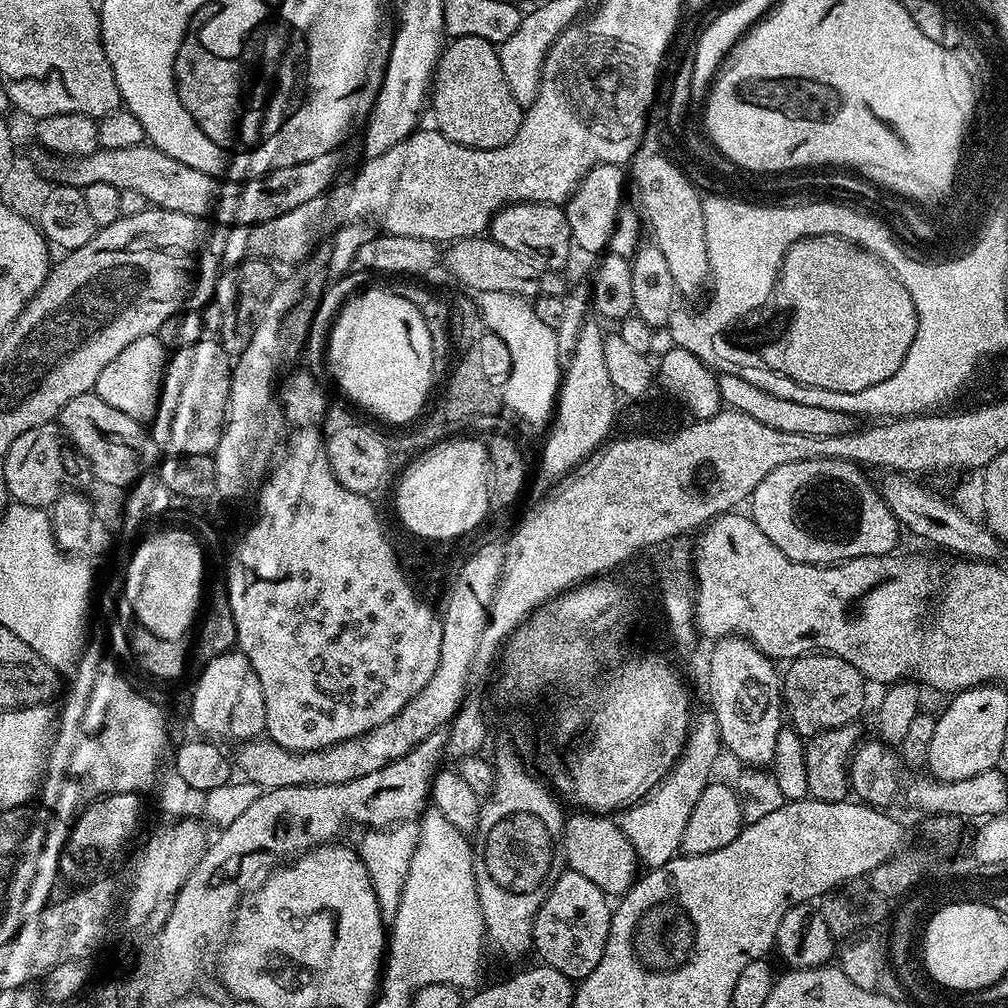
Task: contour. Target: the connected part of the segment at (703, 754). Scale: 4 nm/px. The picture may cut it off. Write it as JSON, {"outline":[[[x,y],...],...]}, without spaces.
{"outline":[[[704,710],[700,717],[693,719],[688,726],[688,737],[684,748],[670,769],[668,776],[662,778],[649,790],[648,795],[623,809],[618,823],[630,846],[634,846],[637,861],[645,869],[661,868],[682,852],[682,834],[686,834],[686,822],[690,822],[690,810],[694,802],[702,798],[702,790],[710,783],[708,776],[716,759],[722,753],[718,722],[710,710]]]}

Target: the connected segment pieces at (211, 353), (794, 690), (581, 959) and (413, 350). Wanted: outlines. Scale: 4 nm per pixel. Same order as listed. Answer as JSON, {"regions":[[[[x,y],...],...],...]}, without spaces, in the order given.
{"regions":[[[[211,338],[171,353],[164,369],[164,382],[160,385],[160,405],[156,417],[150,421],[152,441],[164,456],[207,456],[215,453],[220,435],[224,433],[232,365],[233,361],[226,354],[226,350]]],[[[831,654],[800,656],[782,672],[782,708],[787,723],[802,738],[859,721],[866,681],[850,662]]],[[[571,870],[561,871],[546,902],[538,910],[532,927],[532,946],[543,963],[562,970],[574,982],[585,980],[602,962],[606,938],[610,934],[613,905],[609,897],[590,878]]],[[[387,287],[372,288],[361,291],[359,294],[352,297],[347,304],[340,310],[340,315],[336,317],[335,323],[331,328],[331,333],[327,341],[326,360],[330,365],[330,376],[336,379],[336,384],[353,400],[356,404],[361,404],[364,408],[369,408],[376,416],[381,416],[384,420],[389,420],[392,424],[406,424],[411,425],[416,419],[415,416],[419,414],[424,408],[424,403],[428,400],[428,391],[434,387],[432,378],[432,343],[430,342],[430,330],[426,330],[426,322],[422,318],[420,310],[406,302],[406,298],[402,298],[398,294],[394,294]]]]}

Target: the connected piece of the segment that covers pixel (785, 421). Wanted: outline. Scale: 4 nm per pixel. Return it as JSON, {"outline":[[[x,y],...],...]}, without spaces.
{"outline":[[[721,375],[719,385],[723,403],[731,411],[750,414],[750,418],[762,422],[762,426],[770,426],[770,430],[786,430],[786,434],[810,434],[810,438],[830,438],[830,434],[846,434],[854,428],[854,417],[849,412],[826,410],[826,406],[802,406],[802,402],[774,398],[774,394],[758,386],[750,386],[750,382],[735,375]]]}

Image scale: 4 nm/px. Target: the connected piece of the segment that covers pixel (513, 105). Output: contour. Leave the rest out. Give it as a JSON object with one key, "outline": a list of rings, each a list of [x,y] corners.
{"outline":[[[458,36],[445,47],[430,89],[430,108],[436,111],[435,127],[440,133],[467,148],[506,146],[524,121],[522,105],[506,86],[497,45],[486,38]]]}

